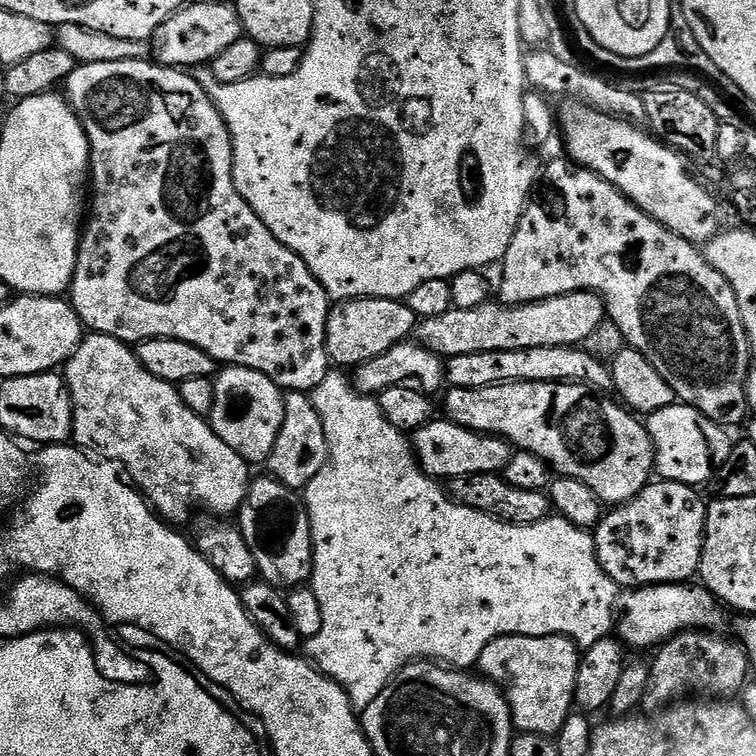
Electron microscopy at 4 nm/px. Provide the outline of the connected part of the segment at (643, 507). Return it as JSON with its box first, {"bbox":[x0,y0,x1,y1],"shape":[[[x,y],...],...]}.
{"bbox":[594,479,708,590],"shape":[[[657,479],[626,504],[601,515],[594,529],[602,570],[624,590],[649,584],[683,584],[700,571],[708,504],[691,484]]]}

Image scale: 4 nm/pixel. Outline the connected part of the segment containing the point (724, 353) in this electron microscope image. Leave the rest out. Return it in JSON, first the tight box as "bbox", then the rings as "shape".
{"bbox":[499,159,750,430],"shape":[[[563,159],[552,160],[545,172],[543,169],[542,180],[544,176],[544,184],[548,189],[537,200],[536,197],[529,199],[522,218],[514,230],[514,238],[502,261],[504,277],[500,280],[499,303],[533,304],[551,296],[561,296],[571,292],[597,292],[604,300],[607,319],[613,320],[618,326],[618,330],[622,330],[625,345],[629,348],[637,348],[654,366],[654,370],[658,370],[658,374],[662,374],[662,378],[666,378],[670,390],[674,390],[679,403],[694,406],[703,416],[710,418],[725,429],[732,430],[735,424],[741,423],[740,425],[743,425],[750,416],[746,402],[746,386],[744,385],[750,367],[750,361],[748,361],[750,349],[748,347],[748,331],[744,329],[738,298],[734,294],[730,282],[726,282],[724,275],[718,270],[714,270],[714,266],[710,266],[710,262],[706,262],[703,251],[697,245],[691,244],[686,238],[674,234],[669,228],[662,226],[654,218],[650,218],[641,208],[634,206],[634,202],[625,198],[613,184],[606,182],[589,168],[581,168],[573,164],[571,159]]]}

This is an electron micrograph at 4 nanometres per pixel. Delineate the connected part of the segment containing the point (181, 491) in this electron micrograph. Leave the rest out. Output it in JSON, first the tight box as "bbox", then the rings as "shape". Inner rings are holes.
{"bbox":[62,334,250,526],"shape":[[[99,334],[85,335],[67,364],[63,365],[62,375],[72,399],[71,439],[75,447],[119,466],[125,473],[128,471],[135,487],[161,520],[172,526],[181,526],[193,519],[195,508],[205,508],[208,511],[205,513],[216,518],[231,517],[231,512],[232,515],[239,513],[250,483],[249,461],[230,450],[230,446],[214,434],[211,423],[194,414],[194,410],[182,402],[177,385],[150,374],[124,341]]]}

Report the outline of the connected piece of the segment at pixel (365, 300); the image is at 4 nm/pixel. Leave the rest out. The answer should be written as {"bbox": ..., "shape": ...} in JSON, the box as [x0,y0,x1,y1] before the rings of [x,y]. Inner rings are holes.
{"bbox":[326,296,417,369],"shape":[[[365,296],[333,303],[328,309],[326,322],[328,359],[341,369],[354,369],[362,362],[370,362],[370,358],[378,358],[386,354],[386,350],[405,343],[415,333],[417,323],[414,310],[410,310],[404,300],[380,300],[377,296]]]}

